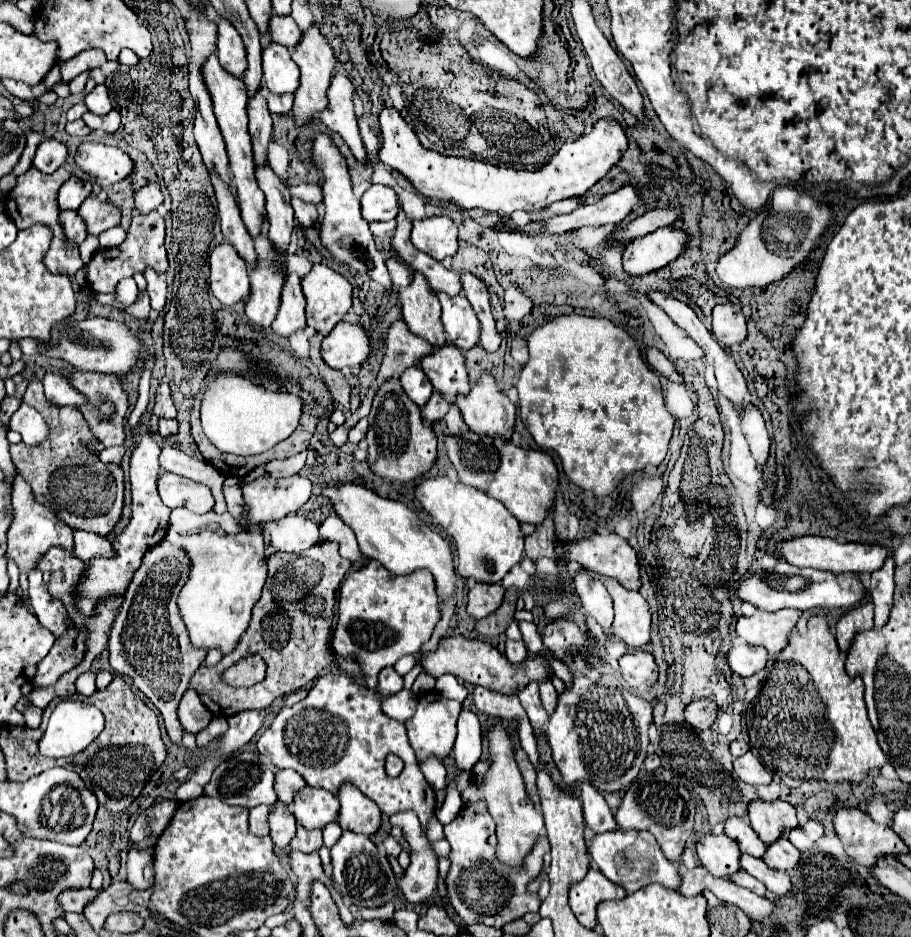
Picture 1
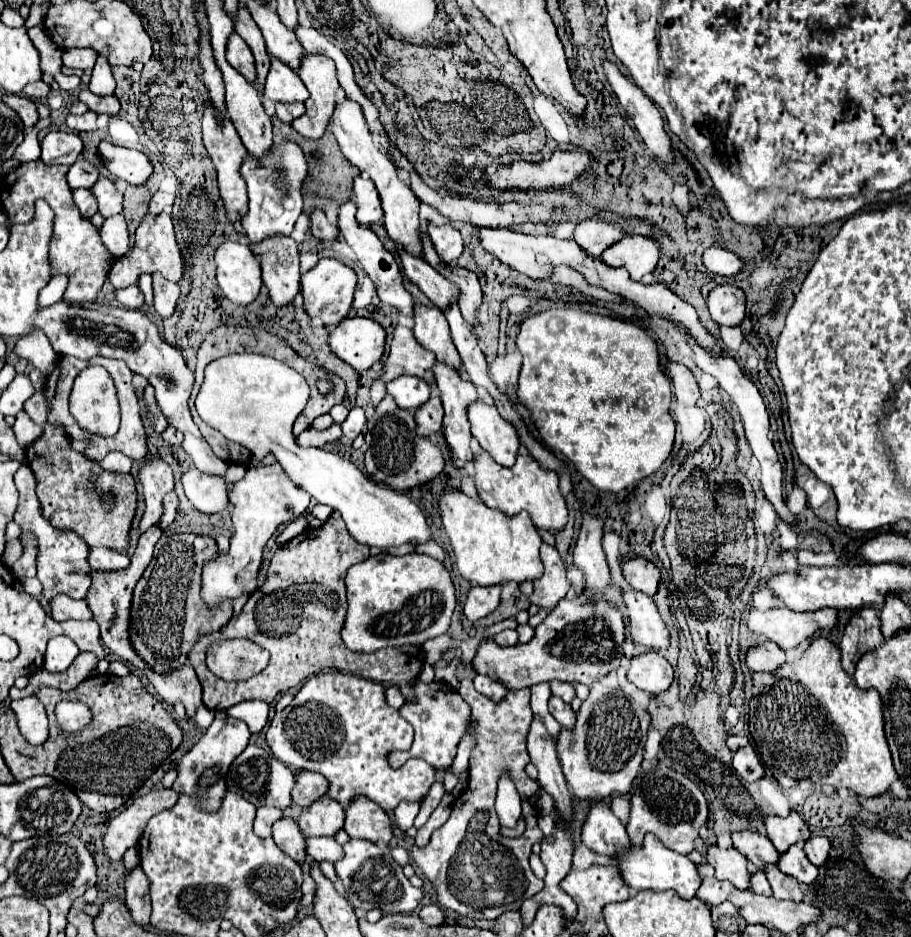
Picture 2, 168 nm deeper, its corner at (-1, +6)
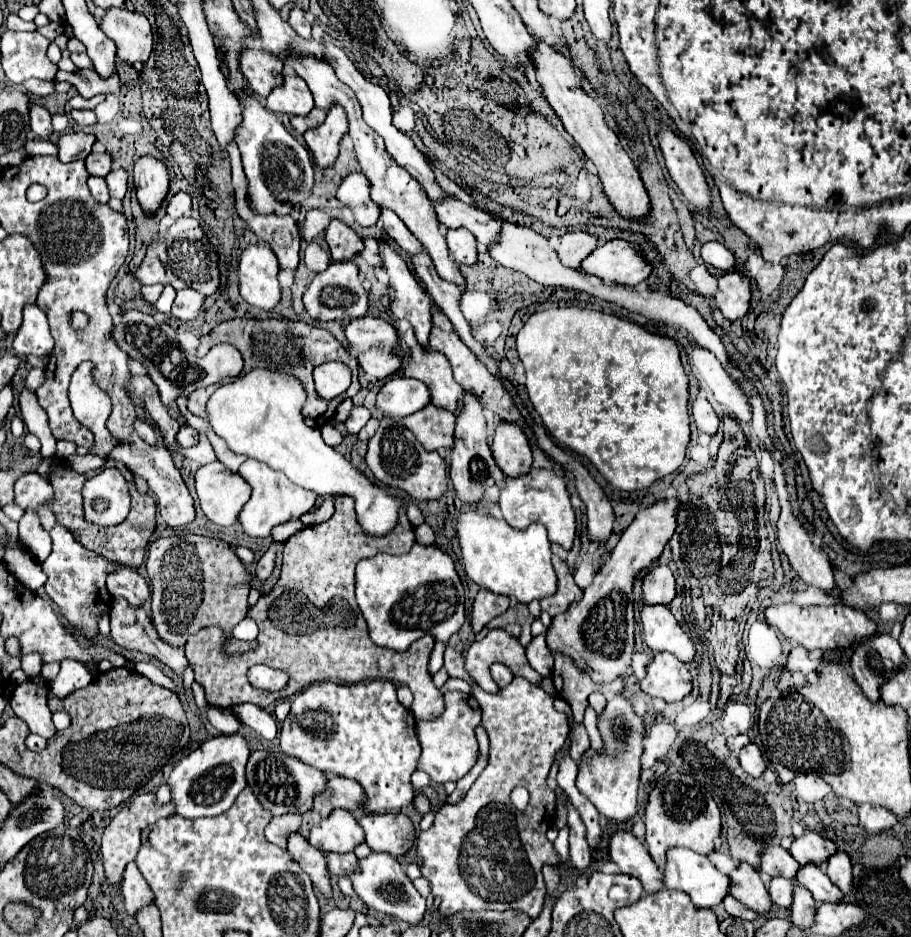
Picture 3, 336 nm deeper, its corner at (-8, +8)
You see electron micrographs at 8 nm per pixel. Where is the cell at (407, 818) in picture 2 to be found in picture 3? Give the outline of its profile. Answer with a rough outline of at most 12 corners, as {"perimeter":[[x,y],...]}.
{"perimeter":[[415,770],[411,776],[415,796],[431,786],[429,774]]}

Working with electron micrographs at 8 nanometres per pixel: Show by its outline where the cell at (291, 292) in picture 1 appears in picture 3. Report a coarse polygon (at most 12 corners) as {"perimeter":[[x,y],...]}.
{"perimeter":[[237,144],[229,146],[237,214],[279,260],[299,266],[299,228],[291,216],[257,216],[245,204],[247,180]]}

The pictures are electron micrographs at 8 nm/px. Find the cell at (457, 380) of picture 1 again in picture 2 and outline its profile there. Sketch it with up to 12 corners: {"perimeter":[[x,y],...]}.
{"perimeter":[[436,364],[444,404],[444,438],[462,470],[474,460],[466,410],[478,400],[474,384]]}

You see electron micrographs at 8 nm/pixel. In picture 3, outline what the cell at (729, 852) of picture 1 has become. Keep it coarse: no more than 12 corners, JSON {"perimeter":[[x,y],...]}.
{"perimeter":[[741,862],[731,874],[729,892],[759,914],[771,898],[759,872]]}

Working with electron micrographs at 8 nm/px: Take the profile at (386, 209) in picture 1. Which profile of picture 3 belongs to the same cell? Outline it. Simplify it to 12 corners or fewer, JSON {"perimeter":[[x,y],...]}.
{"perimeter":[[363,172],[349,174],[337,198],[353,210],[359,226],[373,226],[381,206],[371,200]]}

